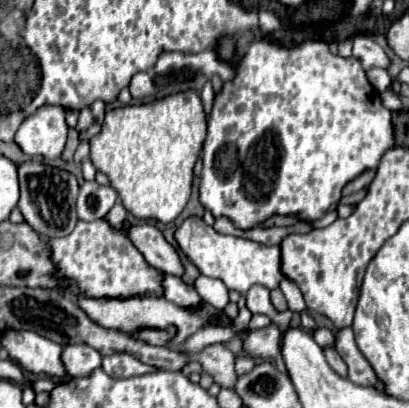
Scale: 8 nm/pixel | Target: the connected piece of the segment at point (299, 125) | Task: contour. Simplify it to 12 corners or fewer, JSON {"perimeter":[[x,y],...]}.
{"perimeter":[[257,35],[215,93],[213,217],[319,219],[393,147],[355,57]]}

